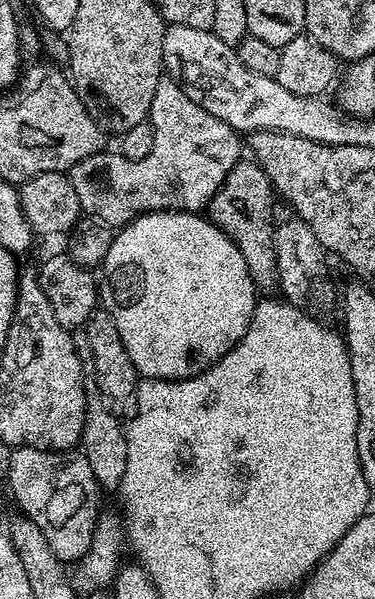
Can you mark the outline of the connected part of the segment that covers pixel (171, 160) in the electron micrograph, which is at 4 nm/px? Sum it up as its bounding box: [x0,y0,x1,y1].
[67,75,242,227]

